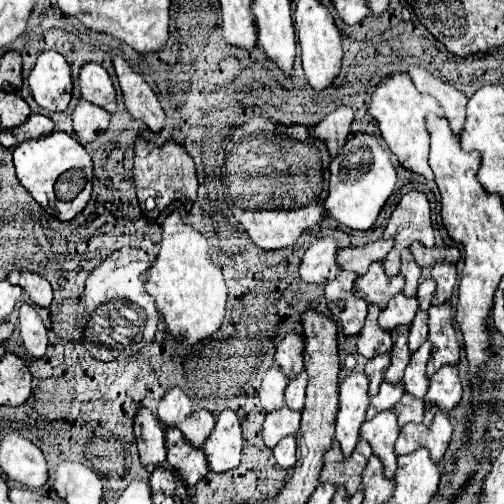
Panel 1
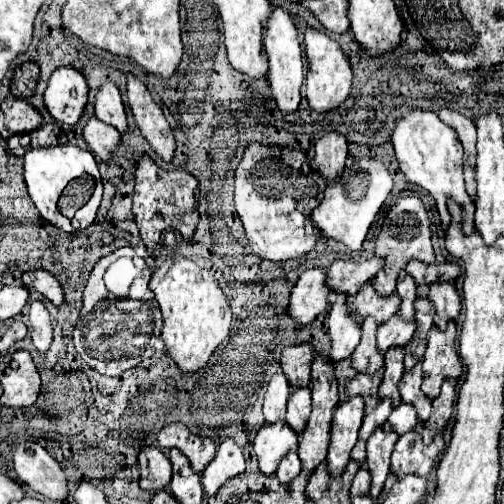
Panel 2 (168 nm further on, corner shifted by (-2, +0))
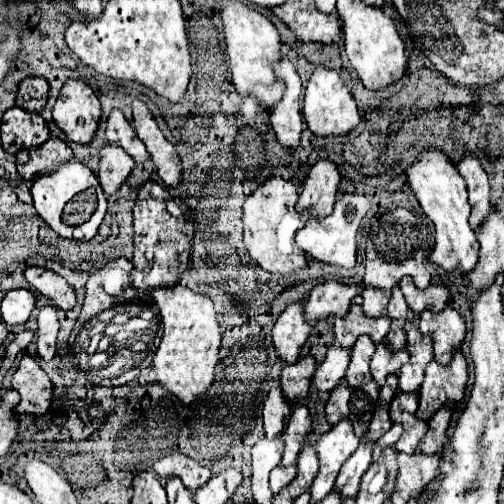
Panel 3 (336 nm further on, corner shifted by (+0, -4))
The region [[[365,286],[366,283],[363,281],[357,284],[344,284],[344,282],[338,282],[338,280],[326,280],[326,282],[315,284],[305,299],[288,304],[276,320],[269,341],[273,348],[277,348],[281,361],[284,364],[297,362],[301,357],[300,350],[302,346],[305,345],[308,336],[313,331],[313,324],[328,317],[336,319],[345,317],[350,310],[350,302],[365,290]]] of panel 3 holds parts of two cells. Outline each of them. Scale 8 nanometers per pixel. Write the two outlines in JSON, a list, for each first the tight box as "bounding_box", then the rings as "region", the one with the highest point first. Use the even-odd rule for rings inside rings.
[{"bounding_box":[305,280,365,325],"region":[[[326,280],[315,284],[306,296],[305,318],[313,325],[328,317],[345,317],[350,310],[350,302],[365,290],[365,286],[363,281],[344,284],[338,280]]]},{"bounding_box":[269,298,313,364],"region":[[[305,298],[288,304],[276,320],[274,329],[271,330],[269,342],[273,348],[277,348],[284,364],[299,360],[300,350],[313,331],[313,325],[305,318],[306,302]]]}]

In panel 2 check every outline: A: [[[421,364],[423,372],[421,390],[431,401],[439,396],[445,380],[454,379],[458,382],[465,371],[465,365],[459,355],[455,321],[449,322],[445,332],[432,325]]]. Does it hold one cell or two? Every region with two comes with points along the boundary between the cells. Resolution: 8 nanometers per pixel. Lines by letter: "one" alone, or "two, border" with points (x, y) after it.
A: one

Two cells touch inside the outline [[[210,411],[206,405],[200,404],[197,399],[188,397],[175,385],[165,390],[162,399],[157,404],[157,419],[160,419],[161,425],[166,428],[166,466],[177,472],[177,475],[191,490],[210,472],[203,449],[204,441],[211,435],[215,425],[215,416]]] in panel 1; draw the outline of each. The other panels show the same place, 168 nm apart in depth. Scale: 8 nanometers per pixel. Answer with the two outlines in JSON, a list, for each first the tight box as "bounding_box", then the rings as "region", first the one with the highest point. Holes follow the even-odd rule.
[{"bounding_box":[156,385,215,447],"region":[[[172,385],[165,390],[156,413],[163,427],[178,428],[192,447],[203,447],[215,425],[215,416],[210,411],[206,405]]]},{"bounding_box":[165,427,210,489],"region":[[[173,427],[165,429],[165,445],[166,466],[177,472],[189,489],[194,489],[195,484],[210,472],[203,447],[192,447],[192,444],[184,439],[184,434]]]}]

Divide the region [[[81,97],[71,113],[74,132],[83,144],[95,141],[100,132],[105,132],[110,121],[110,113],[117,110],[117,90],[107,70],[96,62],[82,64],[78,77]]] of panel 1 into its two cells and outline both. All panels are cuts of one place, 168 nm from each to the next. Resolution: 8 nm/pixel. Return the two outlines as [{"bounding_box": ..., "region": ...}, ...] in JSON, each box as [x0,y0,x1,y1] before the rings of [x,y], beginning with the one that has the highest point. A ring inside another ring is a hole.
[{"bounding_box":[78,62,117,113],"region":[[[96,62],[82,64],[78,82],[81,98],[101,106],[109,113],[117,110],[117,90],[109,73],[100,64]]]},{"bounding_box":[71,98,110,144],"region":[[[85,98],[78,99],[71,113],[74,132],[83,144],[95,141],[100,132],[105,132],[110,121],[110,113]]]}]

